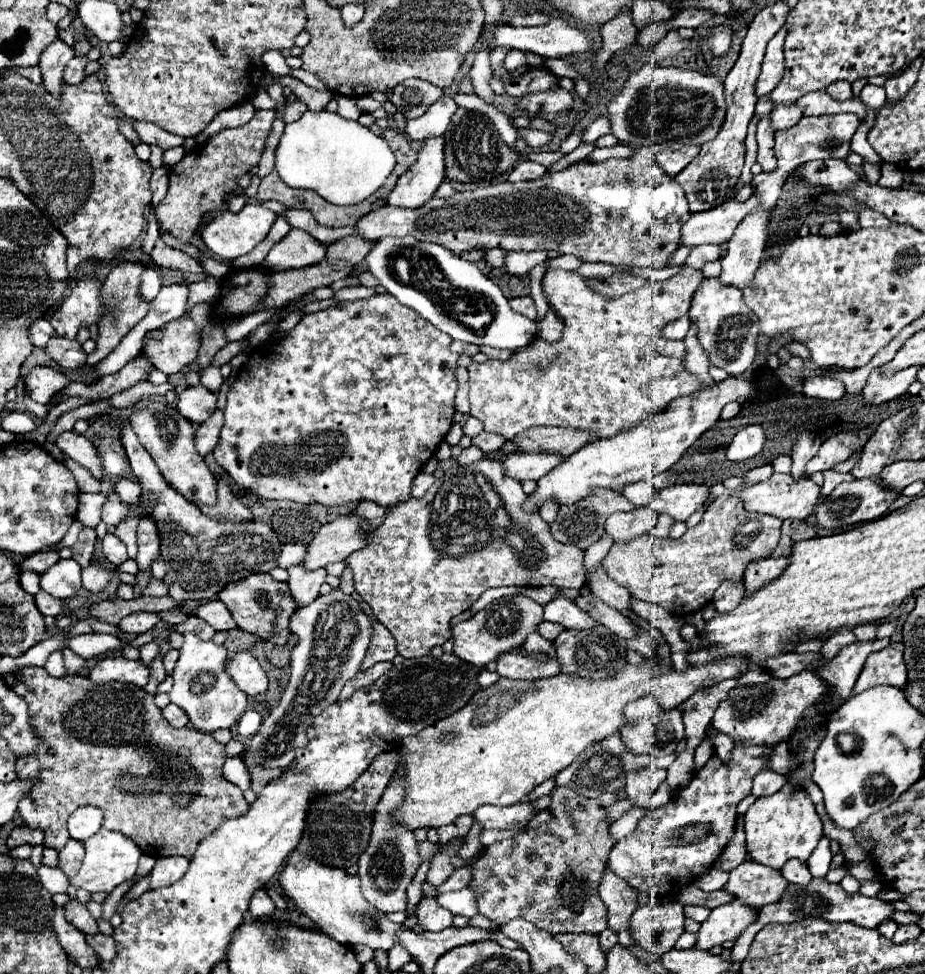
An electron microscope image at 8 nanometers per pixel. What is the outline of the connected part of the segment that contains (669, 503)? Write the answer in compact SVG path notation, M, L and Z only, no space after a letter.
M670 485L656 495L650 507L676 521L686 521L692 513L706 507L708 497L710 487L706 485Z

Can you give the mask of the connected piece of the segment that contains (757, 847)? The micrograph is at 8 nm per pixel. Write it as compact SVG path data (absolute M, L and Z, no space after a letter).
M784 785L778 793L756 799L756 803L744 815L744 831L748 857L780 871L790 859L808 861L818 841L822 839L822 821L804 789L798 791L792 785Z

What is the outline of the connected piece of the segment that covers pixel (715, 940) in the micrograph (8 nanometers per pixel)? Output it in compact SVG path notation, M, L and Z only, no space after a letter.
M732 901L730 905L718 907L710 913L710 917L702 923L698 931L696 949L708 951L714 945L722 945L726 941L736 941L740 933L756 921L754 911L740 901Z

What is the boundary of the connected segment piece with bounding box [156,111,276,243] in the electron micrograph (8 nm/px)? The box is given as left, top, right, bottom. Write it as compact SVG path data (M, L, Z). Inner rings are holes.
M256 111L254 119L238 129L224 129L214 139L210 139L206 145L194 147L192 153L188 153L180 163L176 163L170 169L170 189L168 195L162 199L162 203L156 207L156 217L160 223L160 229L172 237L176 237L182 243L190 243L196 229L204 223L204 219L220 209L224 205L224 195L232 189L236 189L236 177L250 171L250 167L258 165L262 151L266 147L266 137L272 131L276 113L274 111Z

